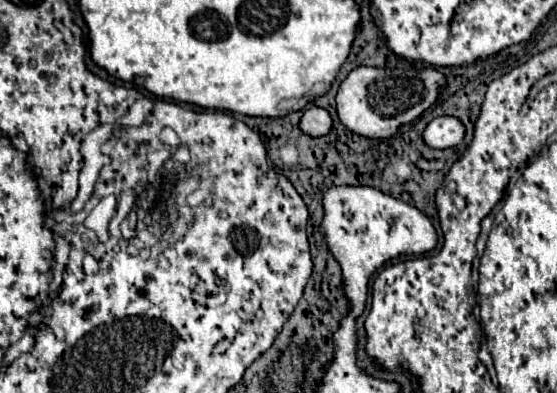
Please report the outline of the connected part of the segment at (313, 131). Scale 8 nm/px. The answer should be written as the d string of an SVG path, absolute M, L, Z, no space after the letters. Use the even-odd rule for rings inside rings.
M313 105L313 107L305 109L299 127L301 127L301 131L303 131L305 135L311 135L311 137L323 137L323 135L327 135L327 133L331 131L333 119L331 119L331 115L329 115L325 109Z

